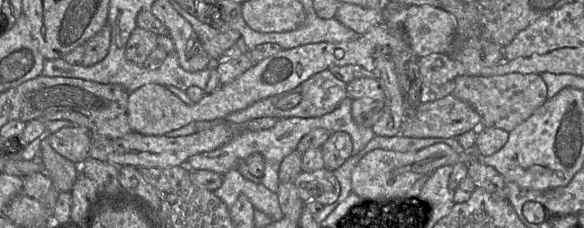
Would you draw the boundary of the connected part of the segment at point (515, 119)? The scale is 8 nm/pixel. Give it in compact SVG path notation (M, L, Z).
M510 73L500 76L457 77L453 96L472 106L481 117L481 125L500 128L508 133L526 121L548 99L547 85L539 74Z

